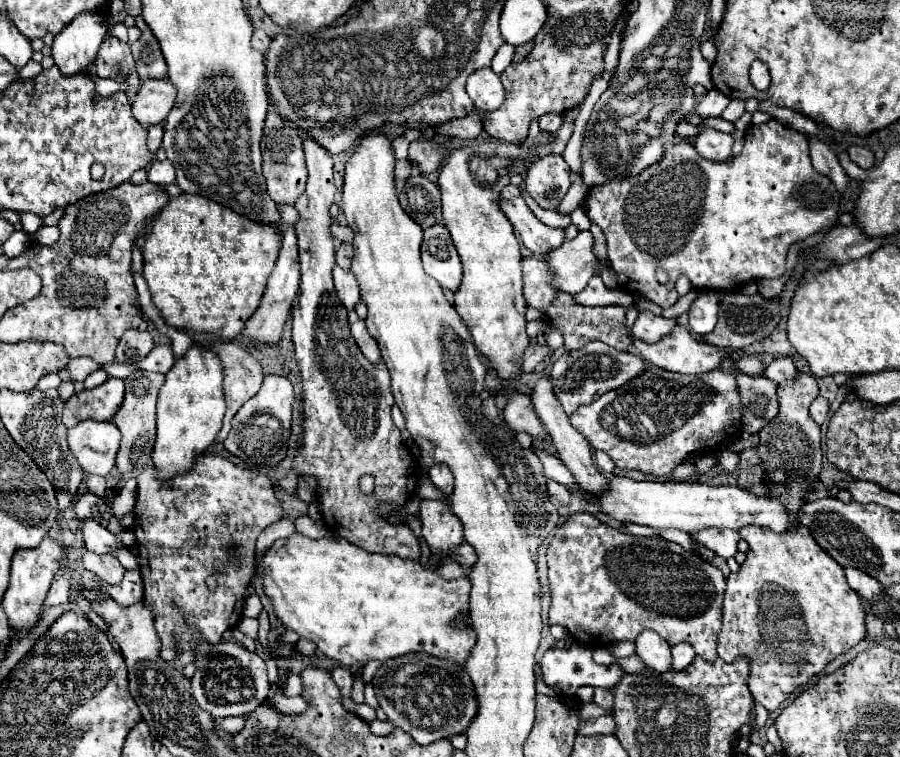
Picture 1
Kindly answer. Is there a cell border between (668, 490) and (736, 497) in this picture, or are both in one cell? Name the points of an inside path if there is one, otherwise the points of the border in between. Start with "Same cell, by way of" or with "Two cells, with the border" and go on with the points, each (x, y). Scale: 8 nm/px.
Same cell, by way of (703, 510)

